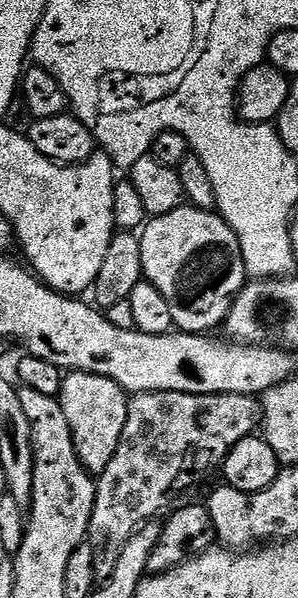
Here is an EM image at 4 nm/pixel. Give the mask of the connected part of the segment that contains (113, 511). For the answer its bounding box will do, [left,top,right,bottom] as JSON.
[87,391,260,582]

